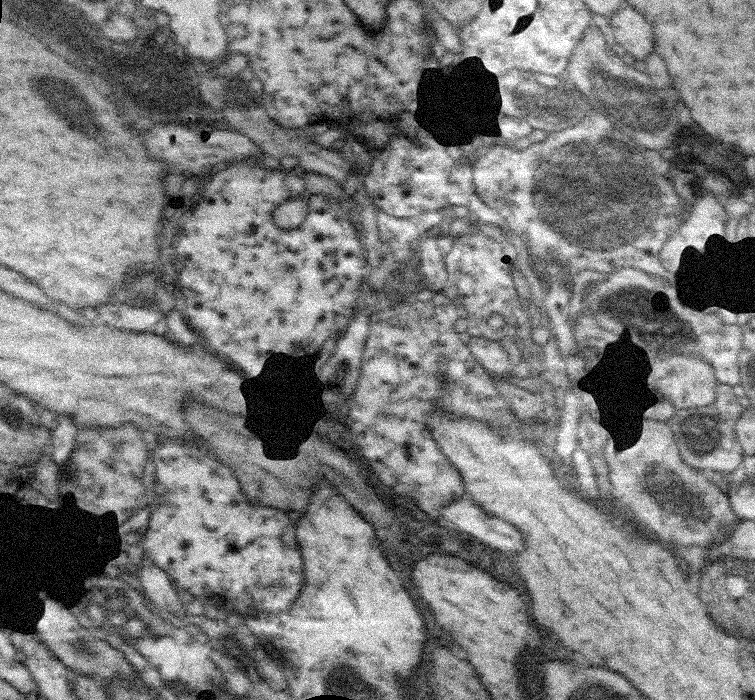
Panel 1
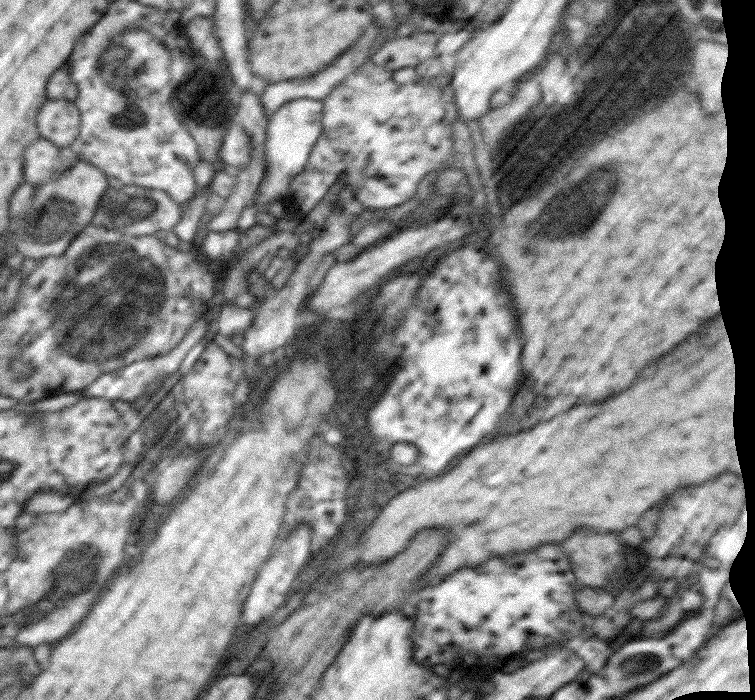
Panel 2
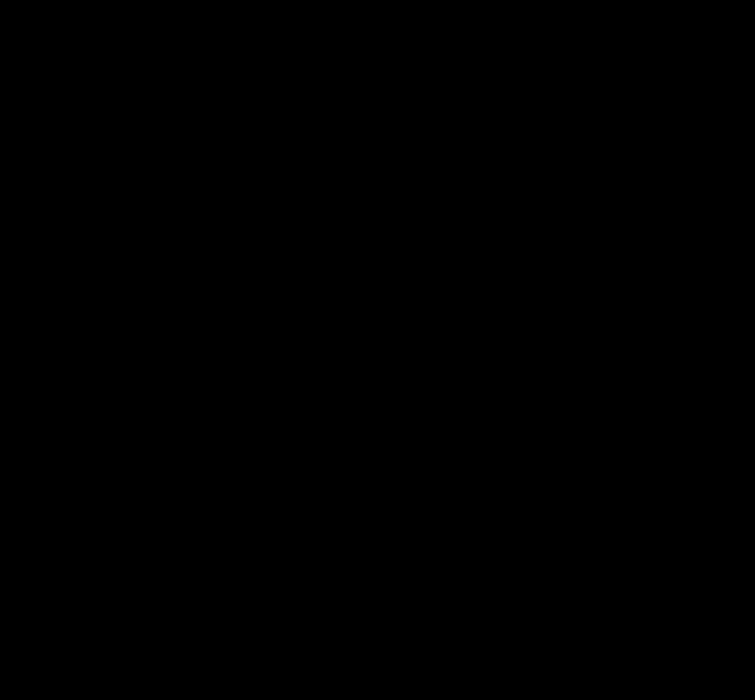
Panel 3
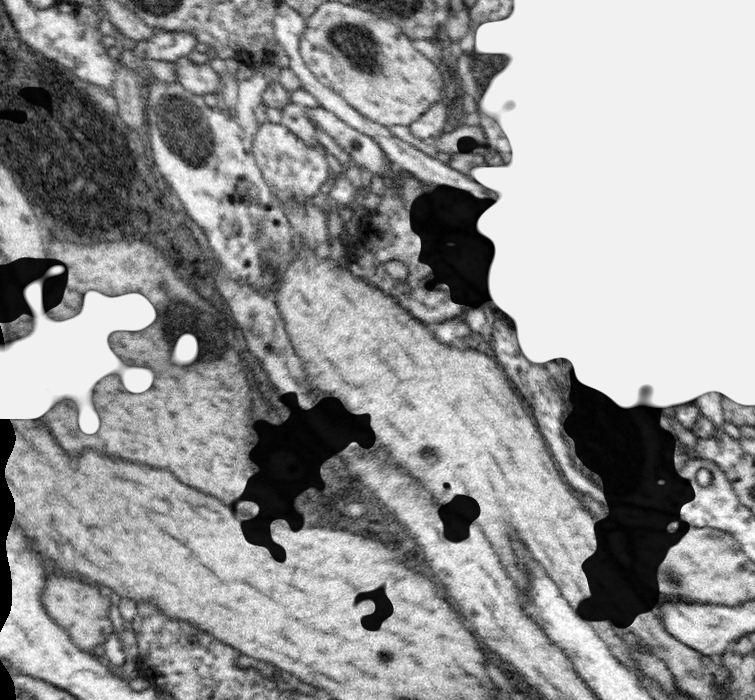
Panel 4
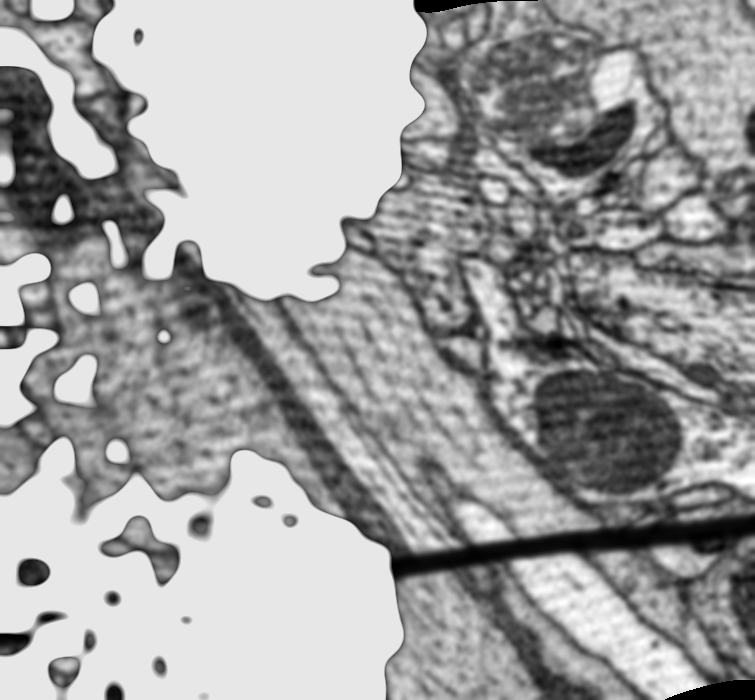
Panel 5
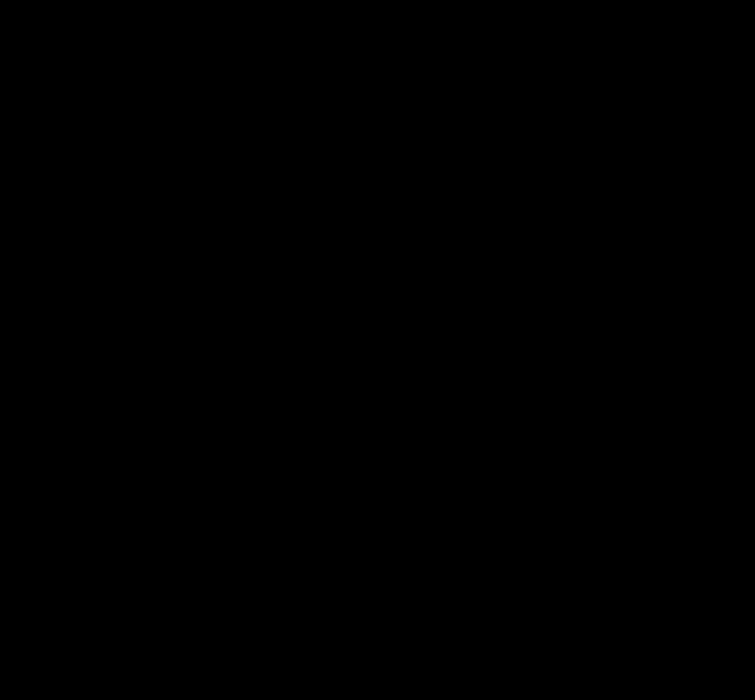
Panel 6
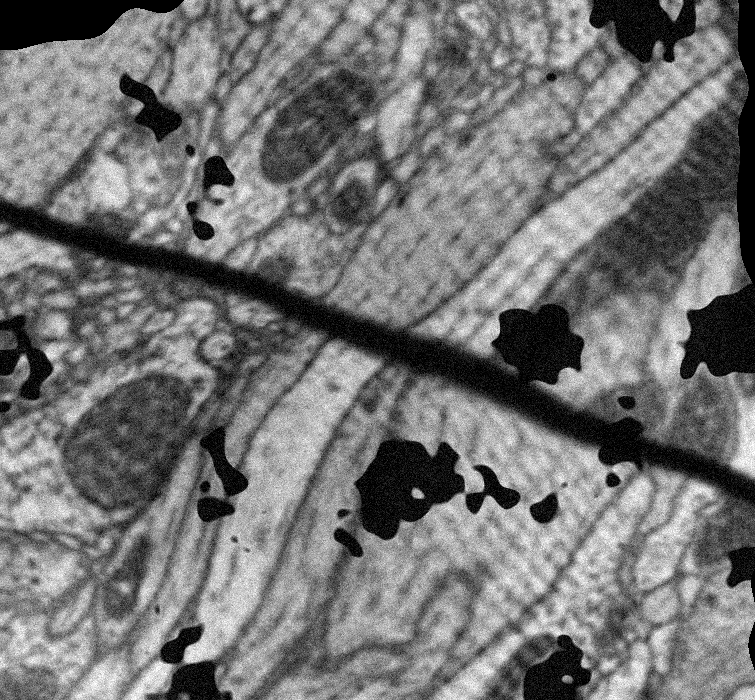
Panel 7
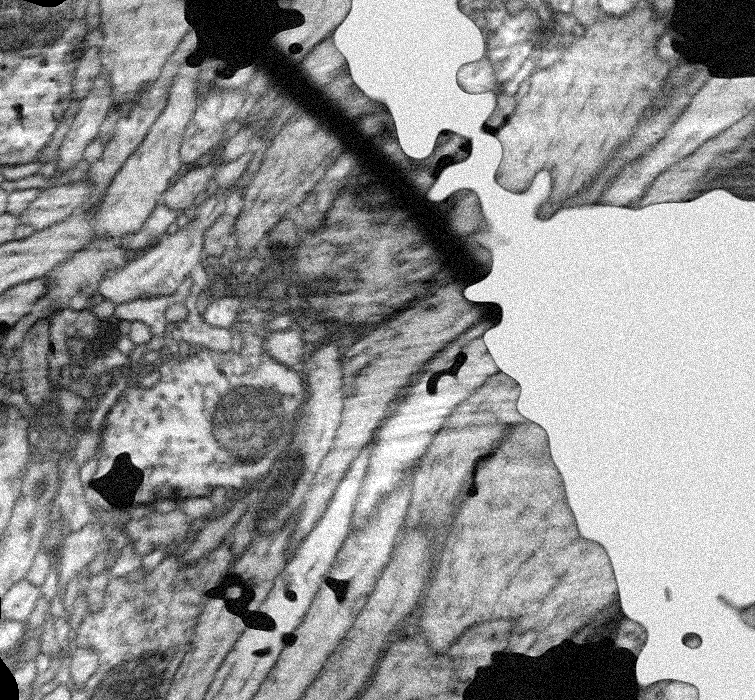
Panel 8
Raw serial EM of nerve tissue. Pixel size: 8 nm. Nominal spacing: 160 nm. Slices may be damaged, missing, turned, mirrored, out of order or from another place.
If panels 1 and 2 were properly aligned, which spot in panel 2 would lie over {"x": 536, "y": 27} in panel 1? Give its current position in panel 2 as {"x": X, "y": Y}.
{"x": 136, "y": 134}

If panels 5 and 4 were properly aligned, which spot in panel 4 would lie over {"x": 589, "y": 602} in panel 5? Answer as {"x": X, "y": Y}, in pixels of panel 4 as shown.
{"x": 578, "y": 647}

